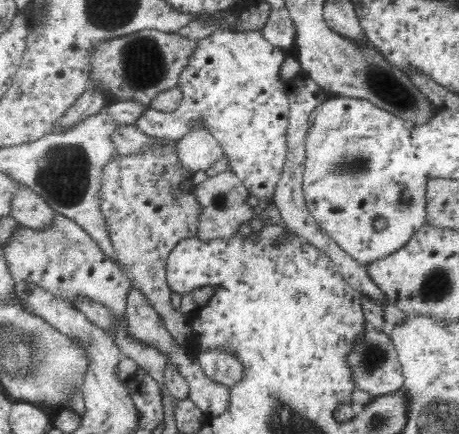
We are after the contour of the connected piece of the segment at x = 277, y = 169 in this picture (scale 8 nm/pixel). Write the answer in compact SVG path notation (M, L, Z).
M217 27L214 33L199 40L194 55L180 76L178 86L183 92L183 98L179 107L169 113L149 109L136 125L147 136L177 142L189 134L191 126L197 124L205 127L223 147L231 170L242 180L248 193L259 199L269 198L274 194L278 180L285 174L288 155L286 135L290 101L287 84L281 73L286 58L283 49L267 42L259 29L241 32Z

